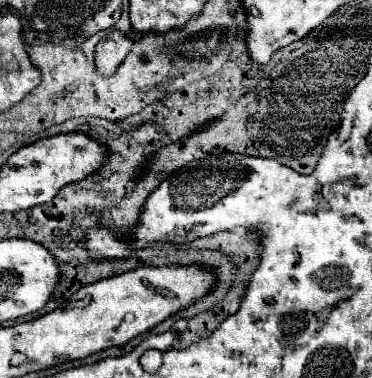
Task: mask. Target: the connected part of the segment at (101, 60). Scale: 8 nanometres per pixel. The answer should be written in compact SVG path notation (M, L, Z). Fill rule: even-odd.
M112 30L106 38L102 38L96 46L96 68L100 70L100 74L112 76L130 48L132 40L120 30Z

